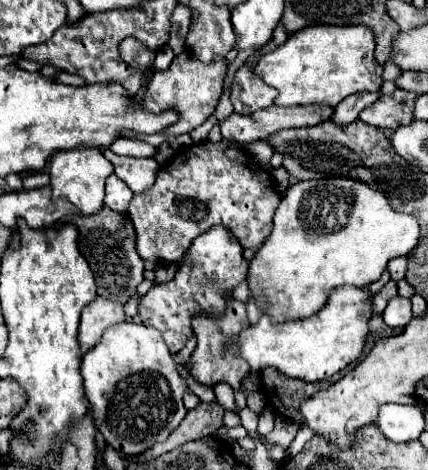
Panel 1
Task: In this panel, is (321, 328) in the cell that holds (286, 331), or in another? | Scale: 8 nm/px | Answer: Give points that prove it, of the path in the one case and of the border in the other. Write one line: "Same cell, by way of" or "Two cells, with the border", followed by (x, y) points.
Same cell, by way of (307, 341)

